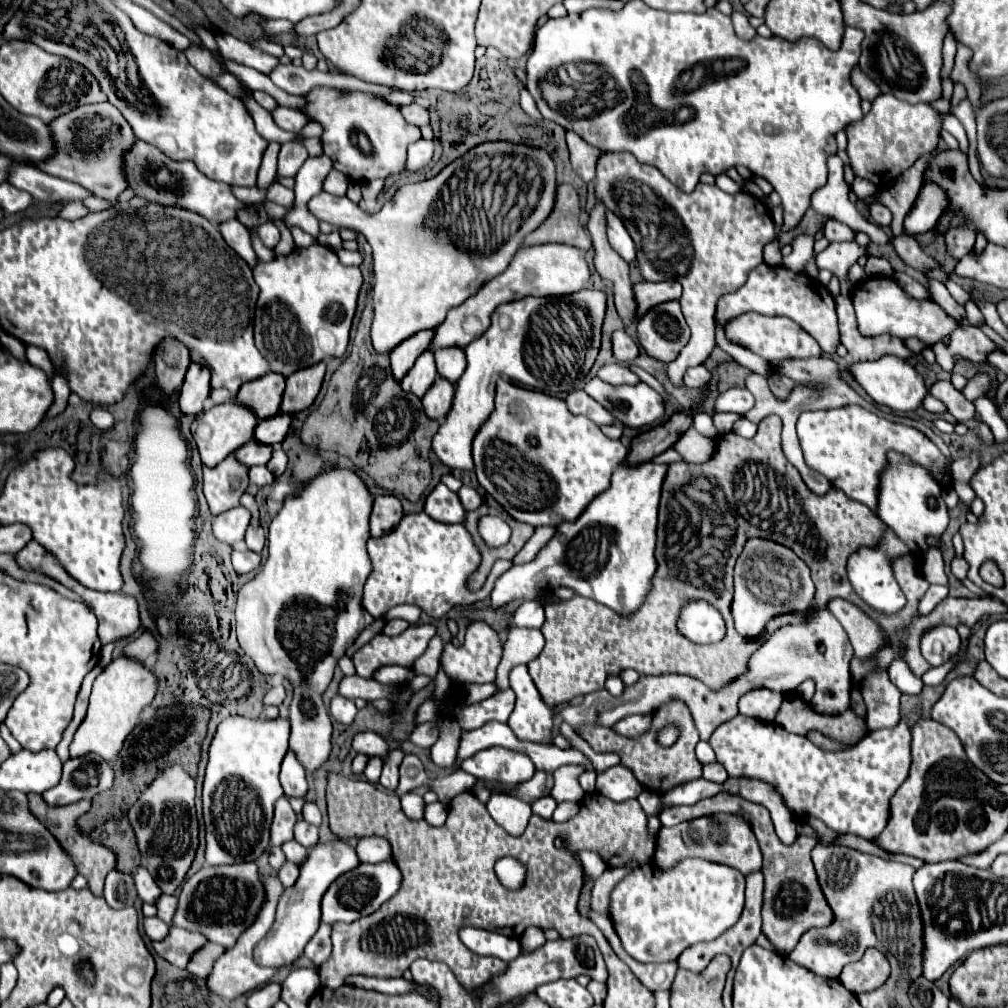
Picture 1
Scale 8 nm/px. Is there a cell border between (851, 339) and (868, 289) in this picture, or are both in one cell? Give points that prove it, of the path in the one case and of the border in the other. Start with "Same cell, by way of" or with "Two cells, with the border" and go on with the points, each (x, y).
Two cells, with the border (849, 296), (855, 311), (858, 331), (863, 336), (871, 337), (888, 334), (904, 340)

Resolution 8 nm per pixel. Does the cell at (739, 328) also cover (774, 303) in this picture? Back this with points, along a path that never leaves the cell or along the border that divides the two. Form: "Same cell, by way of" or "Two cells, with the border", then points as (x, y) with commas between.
Two cells, with the border (725, 328), (731, 320), (749, 312), (789, 317), (818, 342), (819, 348), (823, 352)

